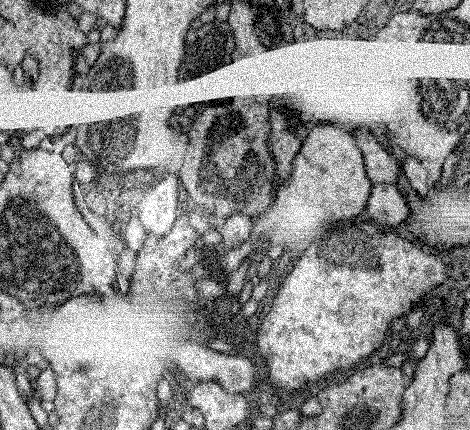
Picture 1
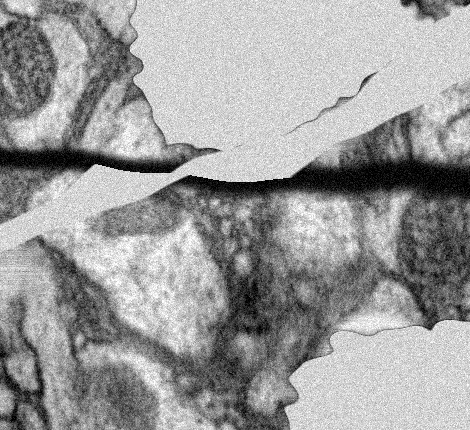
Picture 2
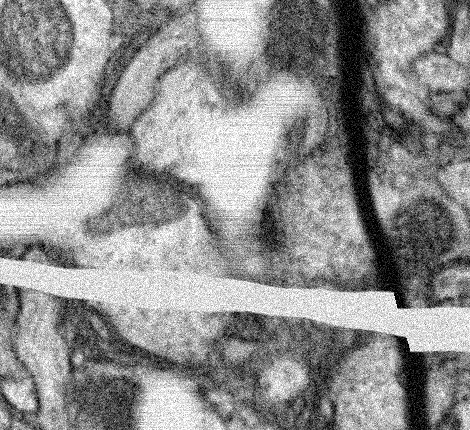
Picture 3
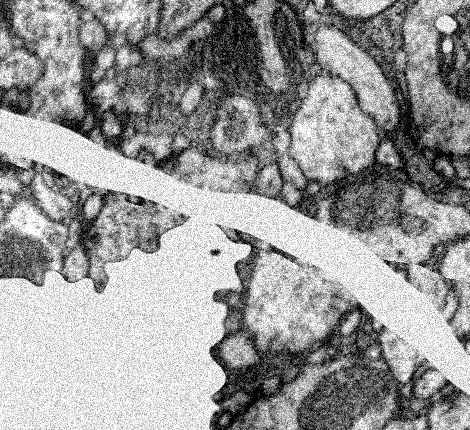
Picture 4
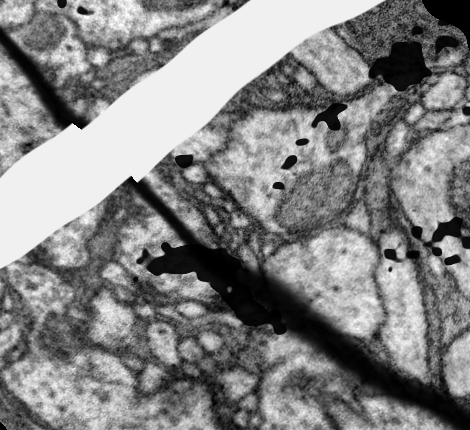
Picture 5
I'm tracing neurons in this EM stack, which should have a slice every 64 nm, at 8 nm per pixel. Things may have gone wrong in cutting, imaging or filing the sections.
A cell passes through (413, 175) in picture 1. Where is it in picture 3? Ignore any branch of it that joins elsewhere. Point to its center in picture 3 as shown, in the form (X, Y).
(69, 149)

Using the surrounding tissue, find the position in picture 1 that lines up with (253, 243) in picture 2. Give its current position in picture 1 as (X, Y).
(236, 295)

